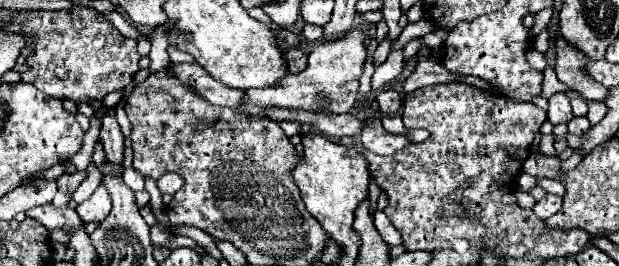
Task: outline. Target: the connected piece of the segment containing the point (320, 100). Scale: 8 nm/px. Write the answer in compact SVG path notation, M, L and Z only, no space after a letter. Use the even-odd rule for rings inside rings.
M355 28L347 32L343 38L323 40L311 50L309 64L301 74L289 74L275 88L247 90L245 108L249 108L249 112L261 112L261 108L271 108L271 106L337 112L337 106L353 106L359 88L359 78L363 74L363 64L367 60L365 38L367 34Z

